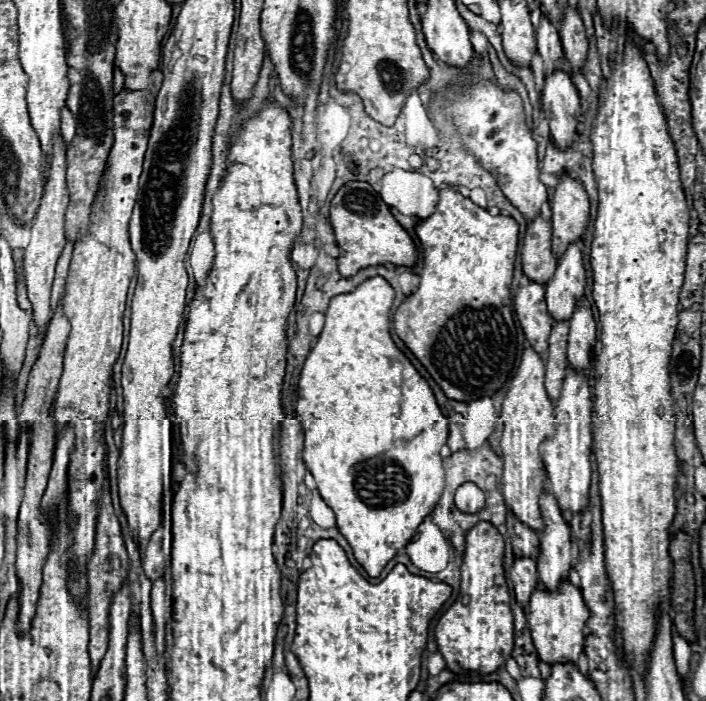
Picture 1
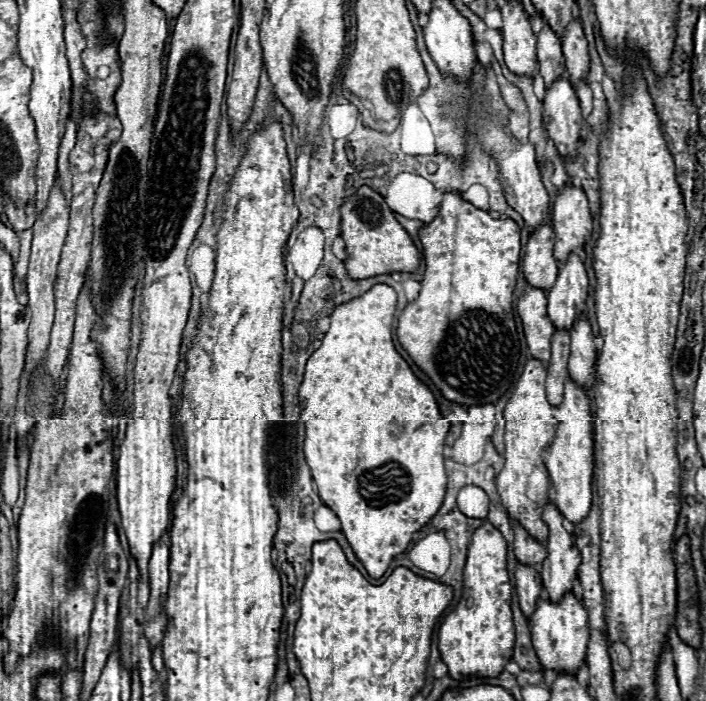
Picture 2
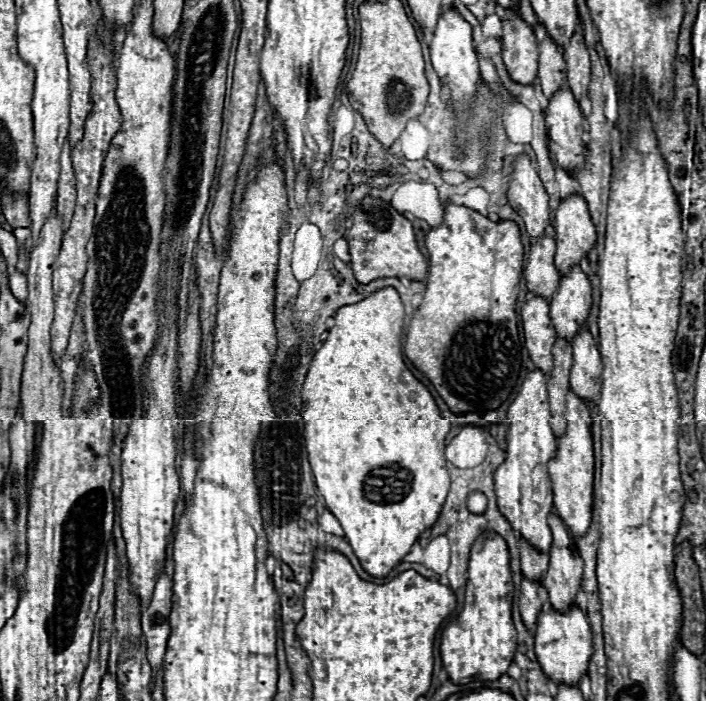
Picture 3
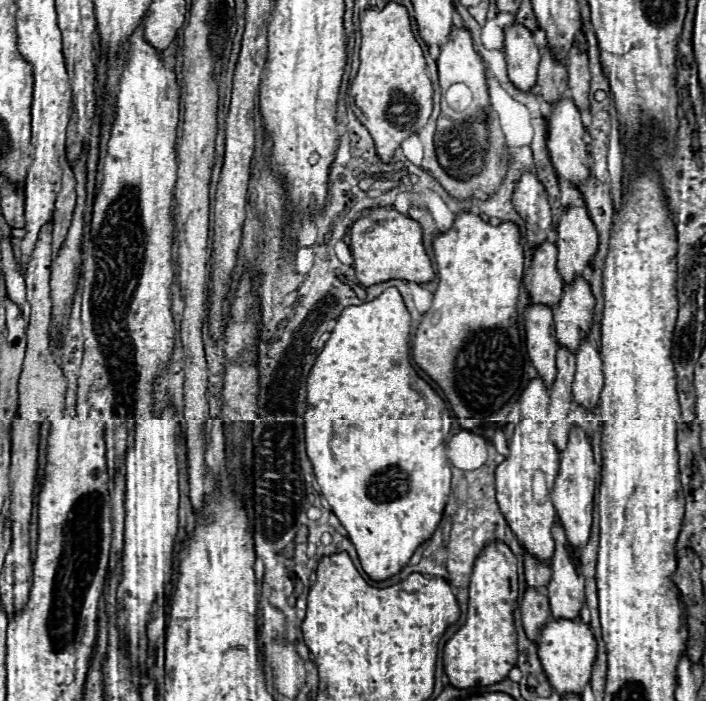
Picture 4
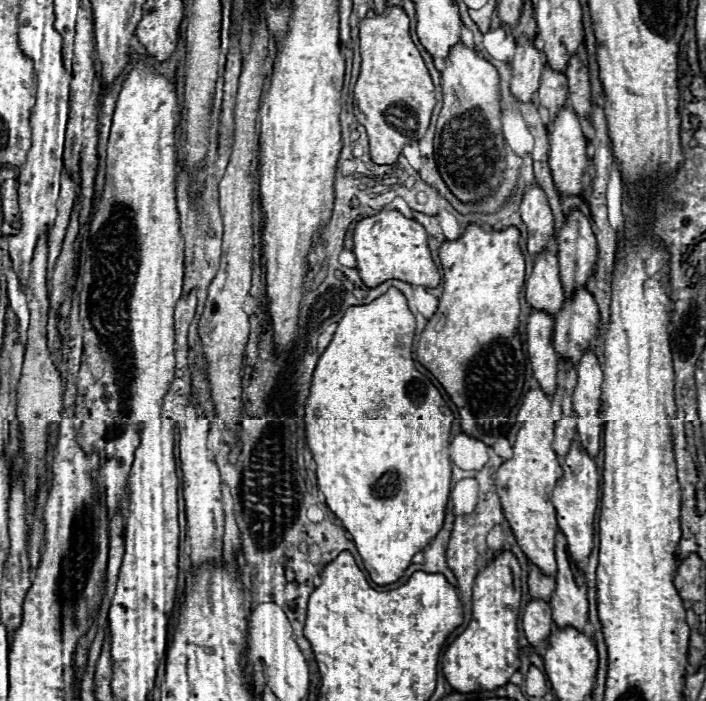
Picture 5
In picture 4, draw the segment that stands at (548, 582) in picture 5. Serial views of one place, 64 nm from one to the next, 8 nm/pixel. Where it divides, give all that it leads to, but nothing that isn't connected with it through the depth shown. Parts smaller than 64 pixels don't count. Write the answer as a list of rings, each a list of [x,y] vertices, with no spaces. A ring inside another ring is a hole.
[[[524,552],[524,576],[526,576],[526,584],[534,586],[534,588],[546,588],[548,580],[550,580],[550,566],[536,560],[532,554]]]

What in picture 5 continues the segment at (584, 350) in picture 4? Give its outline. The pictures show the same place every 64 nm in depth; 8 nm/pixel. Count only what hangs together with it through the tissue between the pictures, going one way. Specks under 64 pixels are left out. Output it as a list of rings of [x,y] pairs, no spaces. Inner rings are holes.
[[[586,350],[576,364],[578,382],[574,388],[574,412],[578,418],[578,436],[590,456],[598,454],[600,446],[600,396],[602,396],[602,368],[592,350]]]

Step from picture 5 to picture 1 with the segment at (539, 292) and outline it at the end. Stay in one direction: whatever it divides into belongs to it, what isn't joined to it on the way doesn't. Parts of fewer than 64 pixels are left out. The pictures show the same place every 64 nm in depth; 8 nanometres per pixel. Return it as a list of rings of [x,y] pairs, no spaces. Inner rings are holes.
[[[536,216],[526,228],[522,244],[524,274],[538,284],[546,284],[556,270],[556,258],[550,248],[550,234],[550,222],[546,222],[542,216]]]

